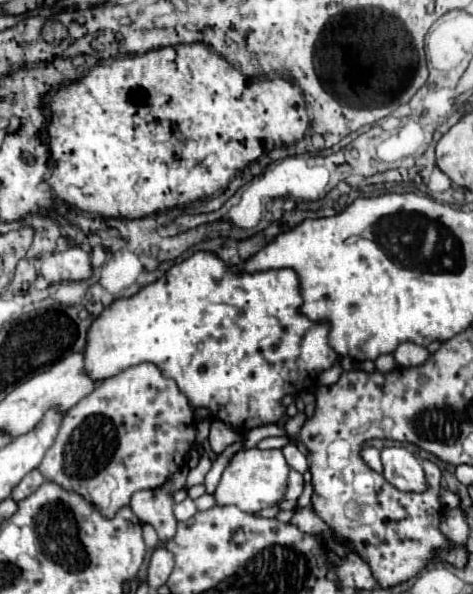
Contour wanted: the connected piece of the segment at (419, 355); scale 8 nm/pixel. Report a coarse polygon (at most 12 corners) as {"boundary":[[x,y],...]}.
{"boundary":[[410,341],[394,349],[398,367],[416,367],[428,359],[428,349]]}

